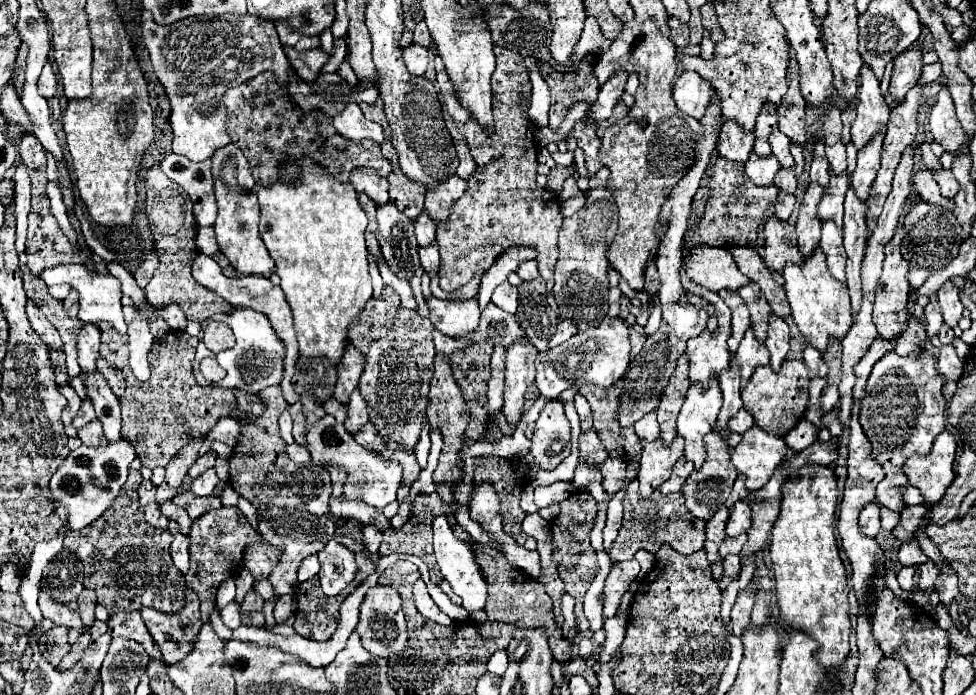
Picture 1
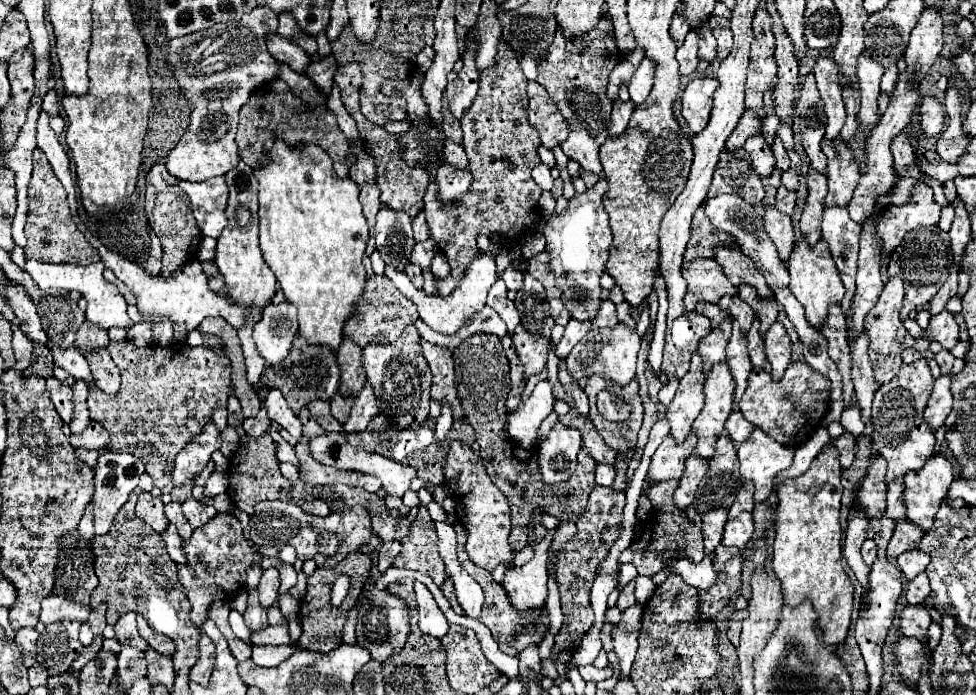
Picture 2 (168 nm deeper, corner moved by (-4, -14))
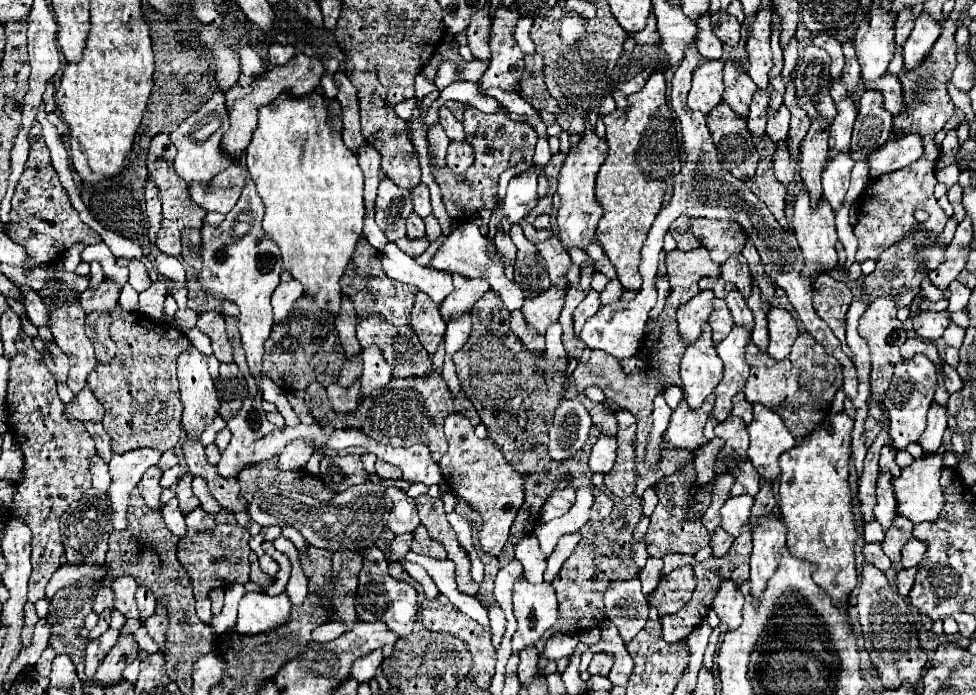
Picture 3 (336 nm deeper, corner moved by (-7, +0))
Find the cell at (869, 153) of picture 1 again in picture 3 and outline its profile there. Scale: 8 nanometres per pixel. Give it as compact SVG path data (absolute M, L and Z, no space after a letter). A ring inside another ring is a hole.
M920 13L916 19L916 27L904 43L904 69L914 69L926 57L926 51L931 51L942 31L940 23L926 13Z

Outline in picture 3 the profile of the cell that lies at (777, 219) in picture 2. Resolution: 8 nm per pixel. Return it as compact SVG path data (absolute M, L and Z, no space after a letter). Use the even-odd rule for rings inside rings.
M760 159L756 175L746 181L746 187L768 205L774 217L784 217L784 197L786 187L776 179L772 169L772 159Z

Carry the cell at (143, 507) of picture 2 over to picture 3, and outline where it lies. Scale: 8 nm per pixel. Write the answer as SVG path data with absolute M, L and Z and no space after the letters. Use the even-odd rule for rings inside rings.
M150 467L140 485L138 485L138 491L140 495L144 497L144 501L152 507L152 509L160 509L160 495L162 495L162 487L160 487L160 475L162 471L158 467Z

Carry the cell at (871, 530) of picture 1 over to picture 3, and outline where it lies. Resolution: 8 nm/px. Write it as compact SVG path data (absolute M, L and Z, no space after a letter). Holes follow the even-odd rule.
M870 543L864 547L864 557L868 563L872 563L876 569L880 569L882 573L886 573L890 569L890 559L884 555L882 545L880 543Z

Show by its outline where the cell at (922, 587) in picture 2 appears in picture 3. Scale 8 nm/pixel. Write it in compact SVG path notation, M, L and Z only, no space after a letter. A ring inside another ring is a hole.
M918 567L898 571L898 575L896 575L896 587L898 587L898 593L900 593L902 597L906 597L906 595L910 593L910 589L912 589L912 585L914 585L916 573L918 573Z

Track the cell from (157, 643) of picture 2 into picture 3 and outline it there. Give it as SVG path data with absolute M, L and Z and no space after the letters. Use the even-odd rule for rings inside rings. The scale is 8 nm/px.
M138 587L138 591L136 591L136 605L138 605L138 611L140 611L140 619L146 621L156 609L154 593L148 587Z

